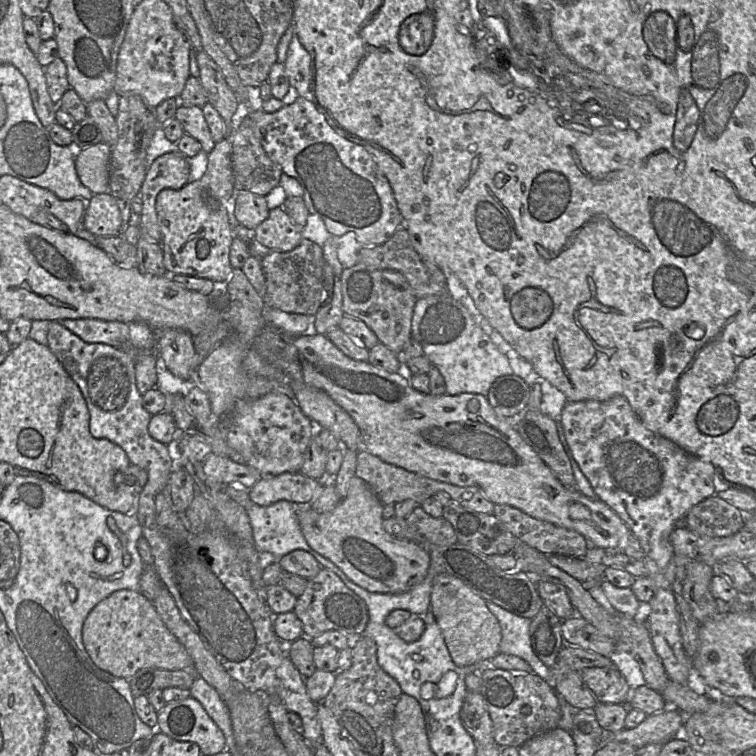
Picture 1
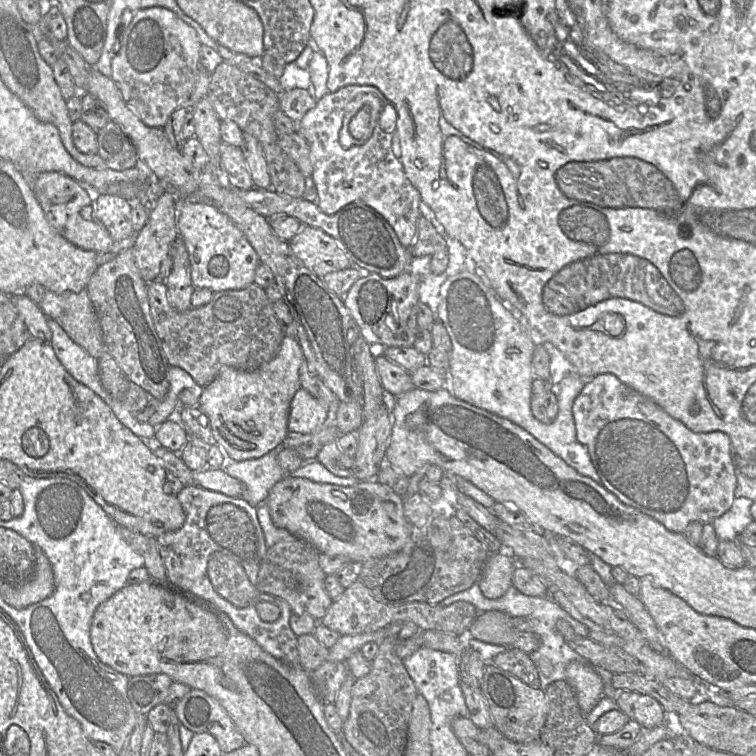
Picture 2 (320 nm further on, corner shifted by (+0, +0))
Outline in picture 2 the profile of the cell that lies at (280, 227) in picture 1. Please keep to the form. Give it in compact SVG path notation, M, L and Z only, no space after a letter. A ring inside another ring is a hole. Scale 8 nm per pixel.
M303 226L289 246L304 266L319 277L352 265L336 241L319 228Z

